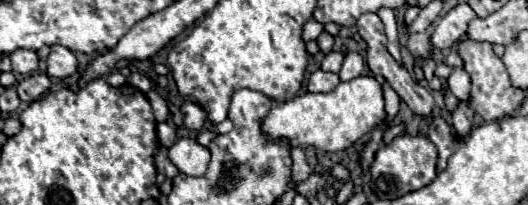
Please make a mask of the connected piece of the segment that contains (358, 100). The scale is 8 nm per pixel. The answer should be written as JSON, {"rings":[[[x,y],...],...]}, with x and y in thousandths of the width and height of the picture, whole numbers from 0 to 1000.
{"rings":[[[678,371],[663,400],[644,400],[629,449],[617,459],[568,459],[538,498],[523,498],[504,585],[496,595],[496,634],[515,683],[545,683],[553,712],[595,712],[617,741],[640,741],[663,722],[678,673],[705,644],[716,605],[735,624],[723,410],[708,371]]]}

